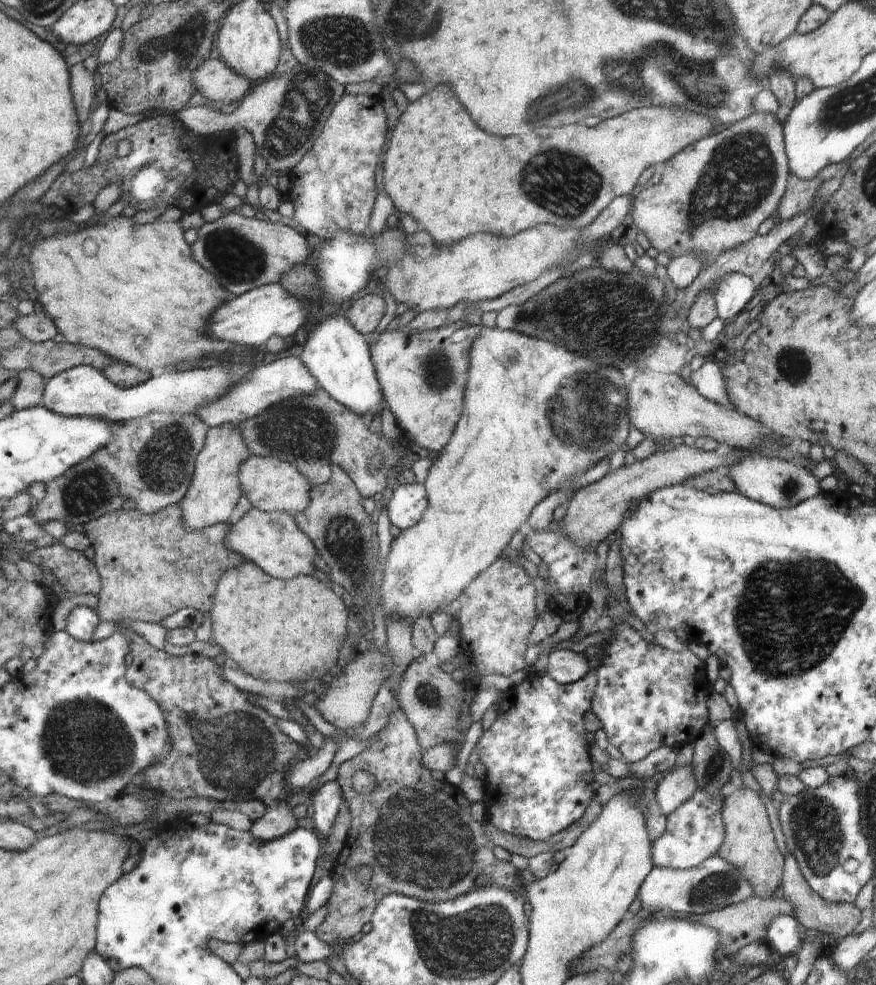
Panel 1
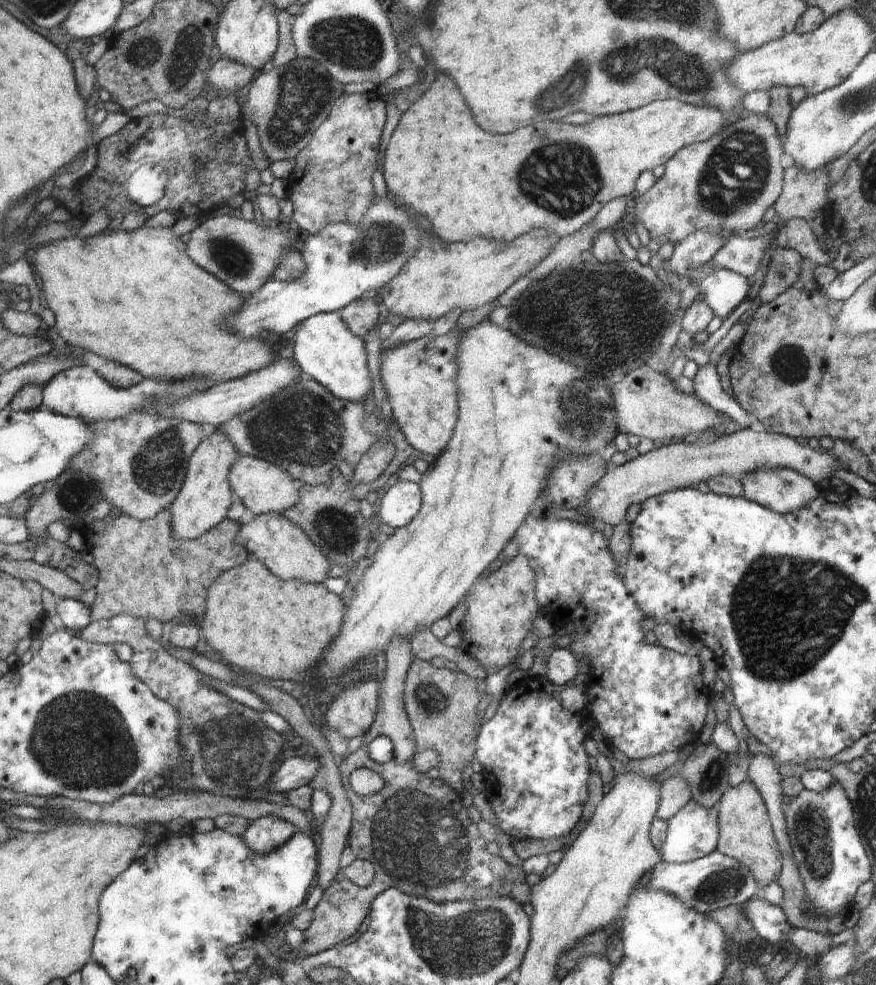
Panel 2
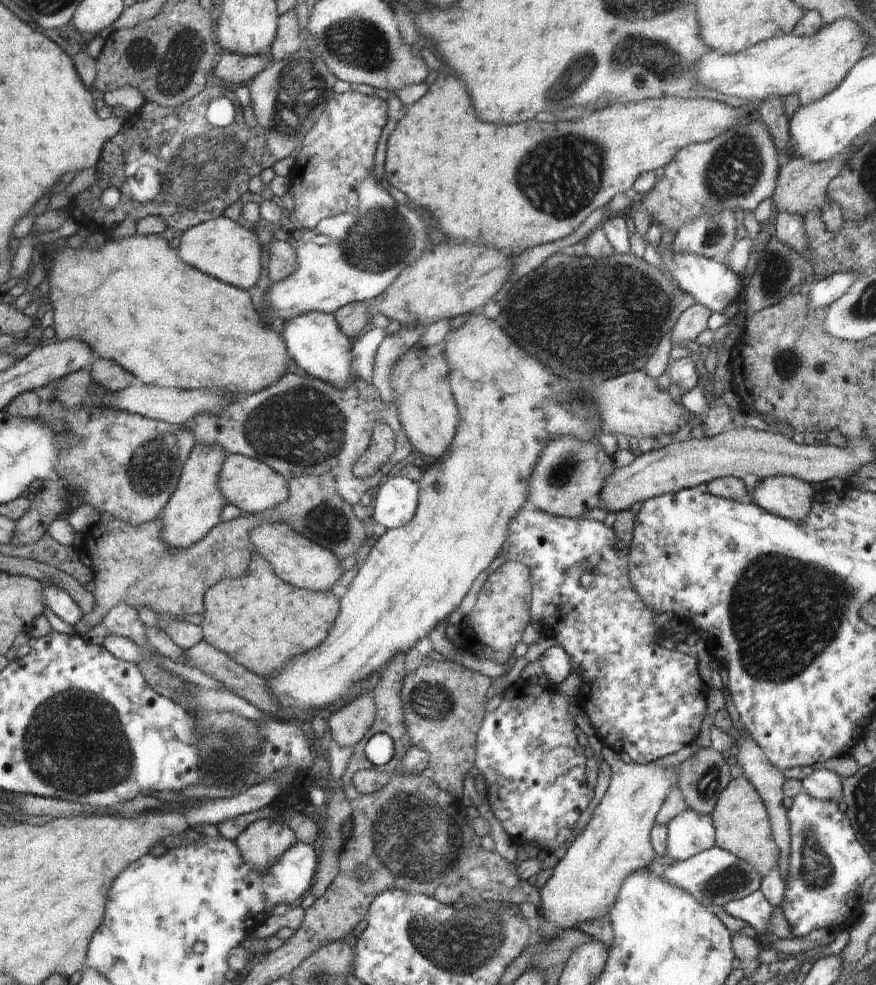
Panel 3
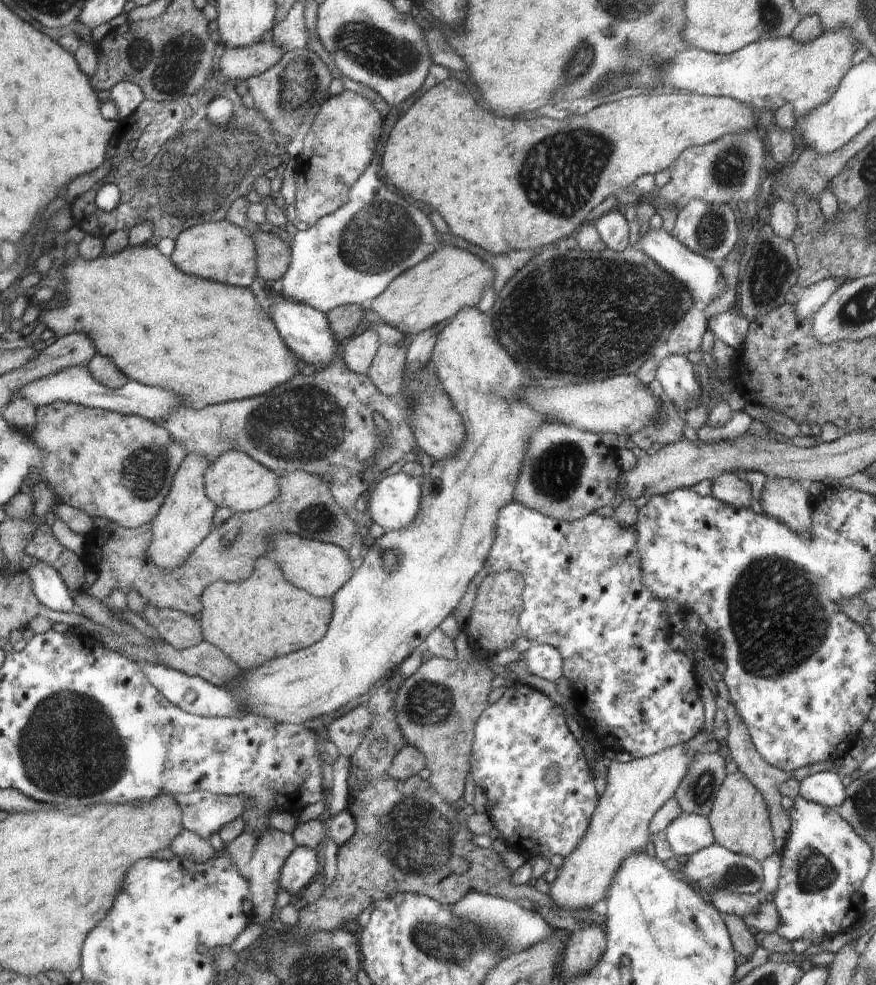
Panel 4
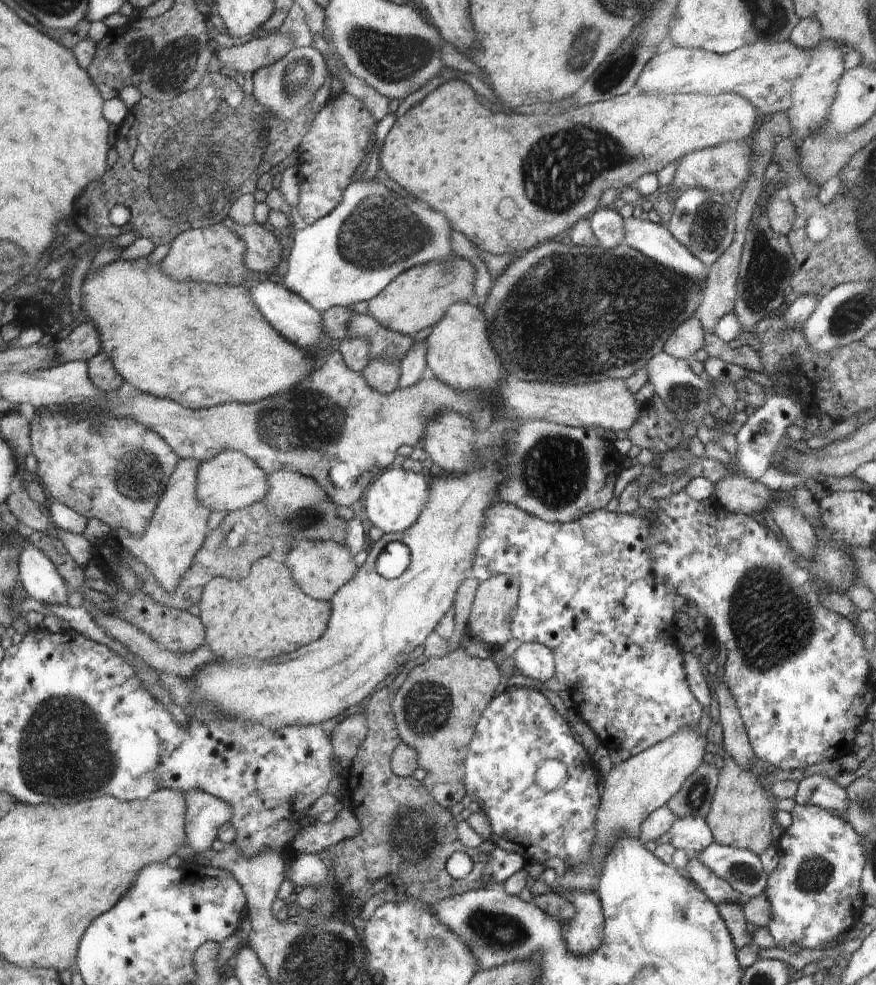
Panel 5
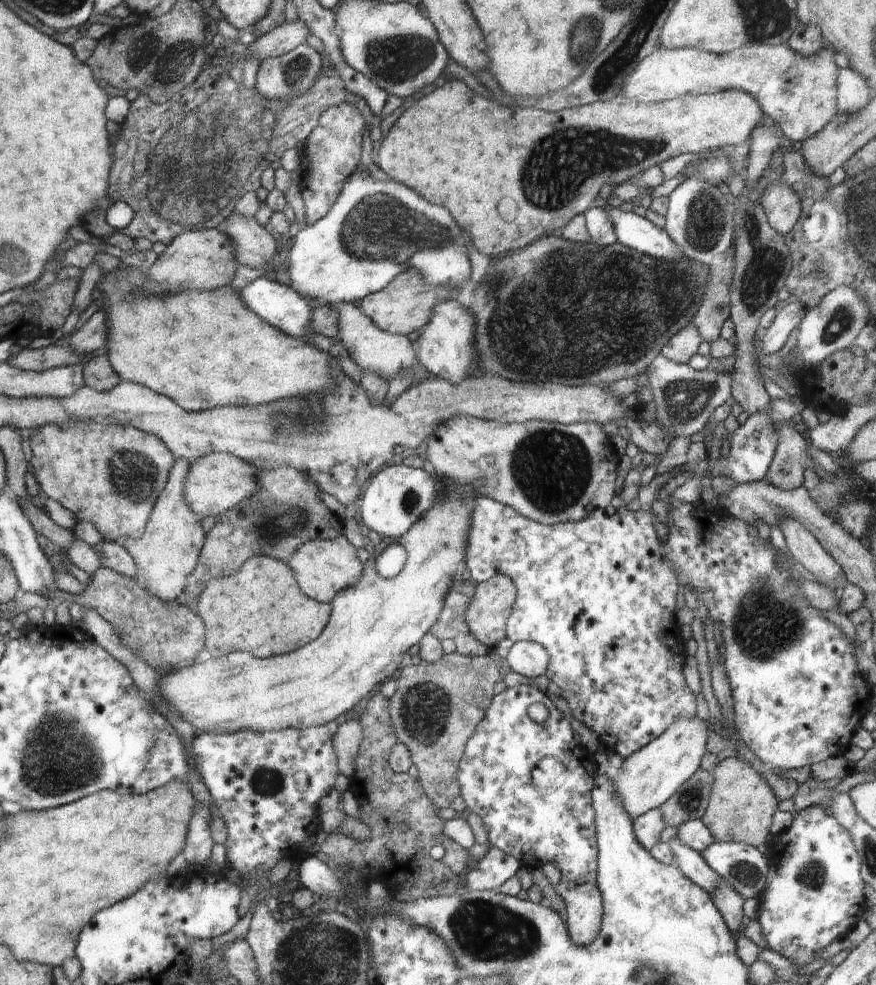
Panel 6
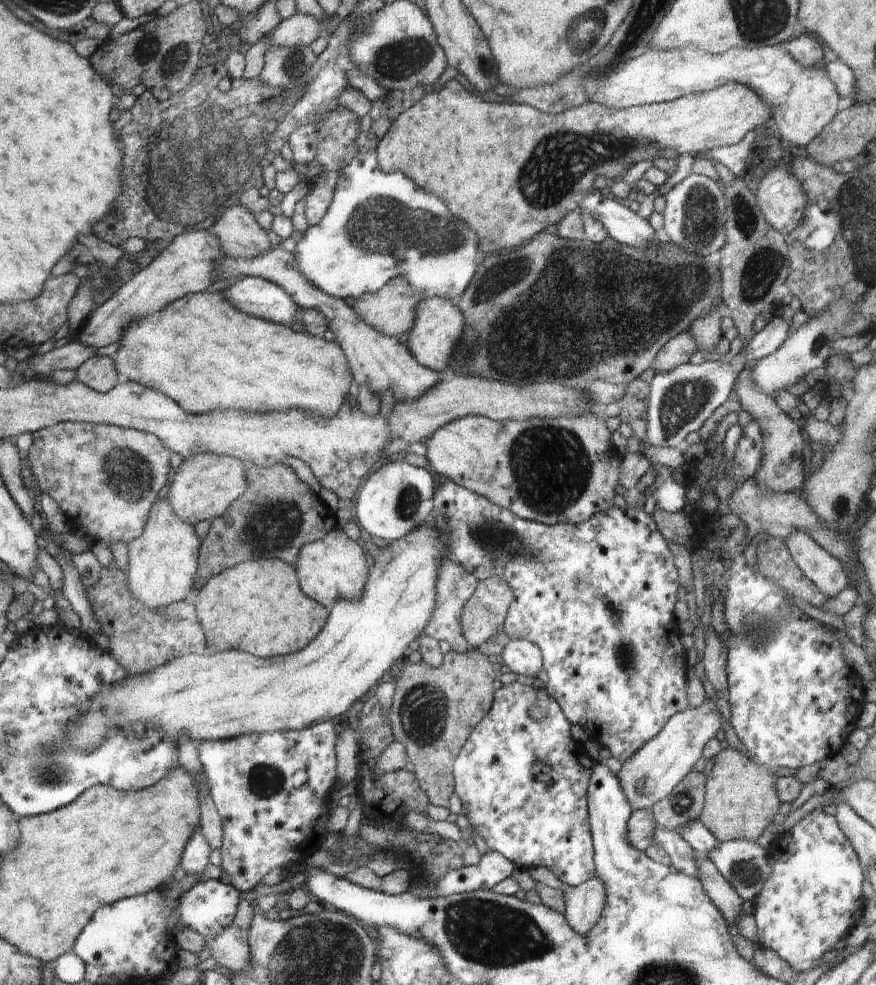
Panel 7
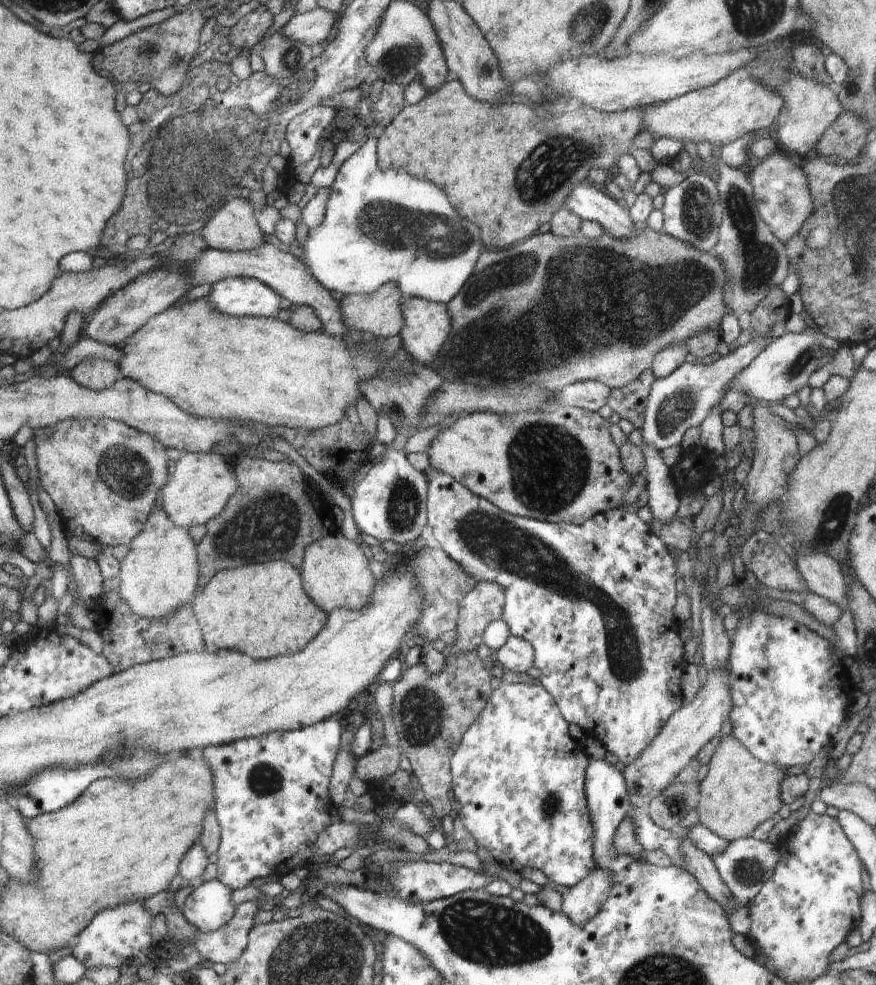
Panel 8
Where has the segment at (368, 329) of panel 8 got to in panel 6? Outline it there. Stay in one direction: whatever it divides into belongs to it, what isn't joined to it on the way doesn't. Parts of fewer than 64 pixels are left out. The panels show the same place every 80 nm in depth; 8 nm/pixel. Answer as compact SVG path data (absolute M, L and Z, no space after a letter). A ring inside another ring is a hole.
M406 269L398 273L385 289L364 298L360 309L383 331L413 337L429 324L433 309L439 303L456 300L460 292L462 290L452 285L427 283L420 271Z

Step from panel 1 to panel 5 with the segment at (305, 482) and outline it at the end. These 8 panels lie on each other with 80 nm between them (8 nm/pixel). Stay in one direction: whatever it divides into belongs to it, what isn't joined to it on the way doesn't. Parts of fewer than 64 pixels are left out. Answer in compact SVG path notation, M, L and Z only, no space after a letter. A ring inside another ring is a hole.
M226 449L201 463L197 474L197 498L210 510L237 511L259 503L269 492L268 474L244 453Z

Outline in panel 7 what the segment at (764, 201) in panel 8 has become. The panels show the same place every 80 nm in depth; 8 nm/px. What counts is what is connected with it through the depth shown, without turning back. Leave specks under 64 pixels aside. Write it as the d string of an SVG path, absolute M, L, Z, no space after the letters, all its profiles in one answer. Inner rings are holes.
M778 165L771 171L767 171L766 176L760 180L758 190L755 193L757 205L764 216L766 222L783 237L790 234L798 226L798 222L804 216L806 208L806 193L801 186L801 182L795 179L790 173L790 169L784 170Z

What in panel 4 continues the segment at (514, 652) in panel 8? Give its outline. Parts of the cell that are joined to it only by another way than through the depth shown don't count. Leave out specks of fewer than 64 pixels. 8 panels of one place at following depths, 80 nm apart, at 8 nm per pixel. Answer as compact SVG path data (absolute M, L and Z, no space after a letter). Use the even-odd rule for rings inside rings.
M532 644L522 654L526 654L523 660L532 674L552 682L563 676L563 663L565 660L556 647L547 644Z

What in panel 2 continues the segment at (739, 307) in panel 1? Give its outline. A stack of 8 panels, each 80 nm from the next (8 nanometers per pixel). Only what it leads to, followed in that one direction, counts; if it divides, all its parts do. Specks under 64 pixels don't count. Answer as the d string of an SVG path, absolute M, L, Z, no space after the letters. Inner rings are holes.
M711 264L689 271L687 278L701 290L701 300L704 299L723 320L750 290L745 276L728 269L713 269Z

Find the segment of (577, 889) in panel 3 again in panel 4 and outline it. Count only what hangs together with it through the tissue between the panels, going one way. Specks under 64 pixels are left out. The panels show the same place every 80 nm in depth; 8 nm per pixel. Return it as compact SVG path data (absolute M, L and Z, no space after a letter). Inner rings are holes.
M675 746L630 762L611 758L607 786L588 832L577 848L564 857L556 879L549 884L547 894L558 908L579 911L601 906L623 863L629 857L645 852L652 837L651 821L661 806L675 796L693 756L684 752L683 746Z

